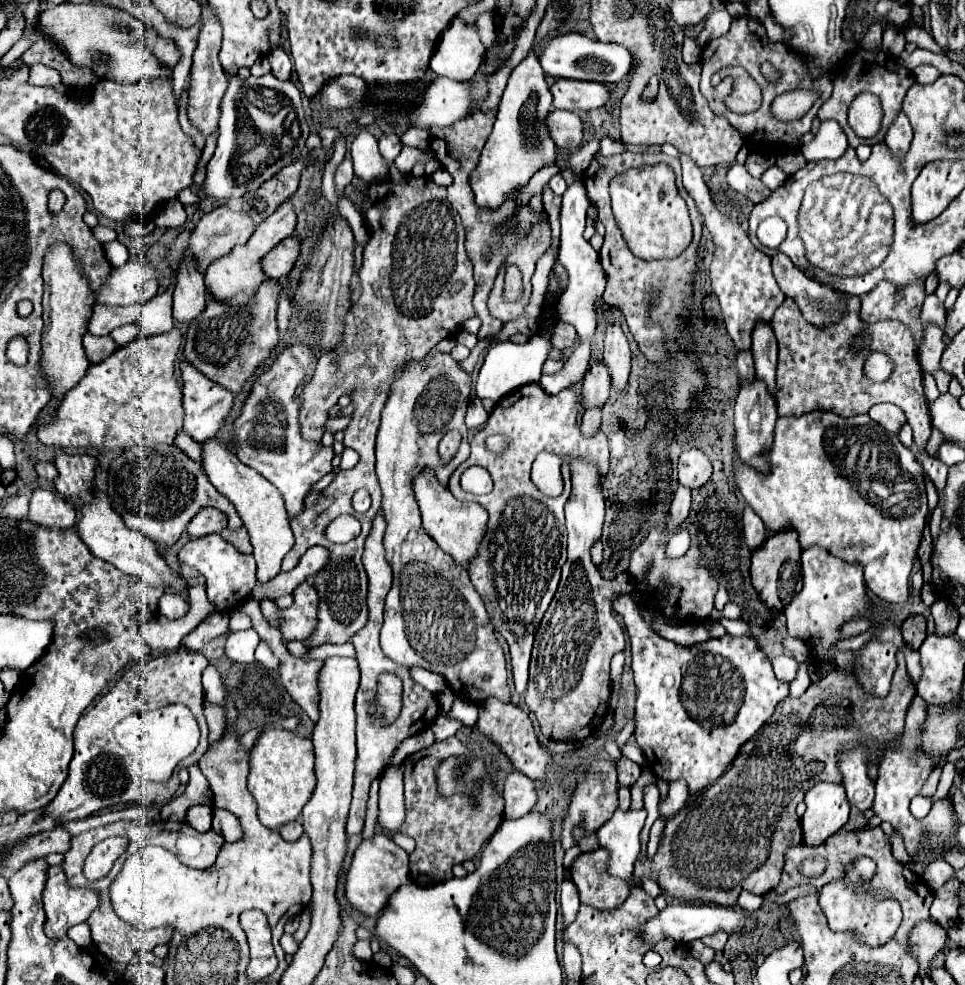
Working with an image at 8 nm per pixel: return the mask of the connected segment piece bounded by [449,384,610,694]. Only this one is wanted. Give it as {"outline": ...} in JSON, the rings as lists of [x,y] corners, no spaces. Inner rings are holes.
{"outline":[[[526,384],[516,392],[510,392],[496,404],[486,426],[472,438],[472,452],[464,462],[464,468],[456,468],[450,476],[449,490],[464,502],[478,502],[490,514],[490,532],[486,542],[480,544],[478,556],[470,562],[468,574],[476,592],[482,596],[486,610],[490,614],[496,630],[510,644],[512,672],[516,692],[522,694],[528,684],[528,664],[530,650],[534,642],[534,632],[556,594],[560,582],[560,568],[567,560],[567,531],[564,504],[570,494],[570,470],[562,462],[564,492],[558,498],[550,498],[540,492],[530,480],[530,466],[540,452],[550,452],[556,456],[580,456],[600,464],[602,478],[608,472],[608,438],[602,430],[594,436],[582,436],[578,424],[578,398],[574,388],[566,388],[556,396],[544,392],[540,384]],[[492,434],[502,434],[508,438],[508,448],[494,454],[486,448],[486,438]],[[468,466],[484,466],[494,478],[494,490],[484,496],[472,496],[462,490],[460,477]]]}

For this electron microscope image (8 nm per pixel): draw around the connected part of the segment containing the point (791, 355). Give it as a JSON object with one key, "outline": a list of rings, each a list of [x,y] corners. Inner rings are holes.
{"outline":[[[849,295],[846,298],[846,312],[837,324],[830,324],[826,328],[816,328],[814,324],[806,322],[798,304],[792,298],[786,298],[782,306],[772,316],[772,328],[778,338],[778,376],[776,376],[776,402],[778,402],[778,414],[780,416],[800,416],[810,410],[832,410],[838,416],[856,416],[856,414],[868,414],[868,410],[874,404],[890,402],[904,410],[908,424],[914,430],[914,444],[918,450],[922,450],[930,438],[930,414],[928,414],[928,402],[924,400],[923,371],[920,362],[916,358],[916,344],[912,330],[906,324],[900,324],[896,320],[878,320],[874,324],[862,322],[857,316],[857,296]],[[866,333],[870,337],[870,348],[860,352],[854,352],[854,348],[843,348],[843,345],[851,345],[858,334]],[[872,352],[886,352],[894,360],[894,372],[886,382],[870,382],[870,378],[864,374],[863,355]]]}

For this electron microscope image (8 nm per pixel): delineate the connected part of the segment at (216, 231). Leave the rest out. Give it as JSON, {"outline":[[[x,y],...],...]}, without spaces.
{"outline":[[[220,206],[200,218],[192,230],[188,250],[196,256],[198,270],[206,272],[214,260],[226,256],[236,244],[246,244],[254,230],[256,224],[246,212],[232,212],[228,206]]]}

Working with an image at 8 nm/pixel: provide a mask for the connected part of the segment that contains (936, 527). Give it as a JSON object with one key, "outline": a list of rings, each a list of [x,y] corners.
{"outline":[[[937,505],[937,507],[932,512],[932,518],[929,524],[930,533],[933,540],[936,540],[936,538],[938,538],[941,532],[940,528],[941,521],[942,521],[942,506]]]}

